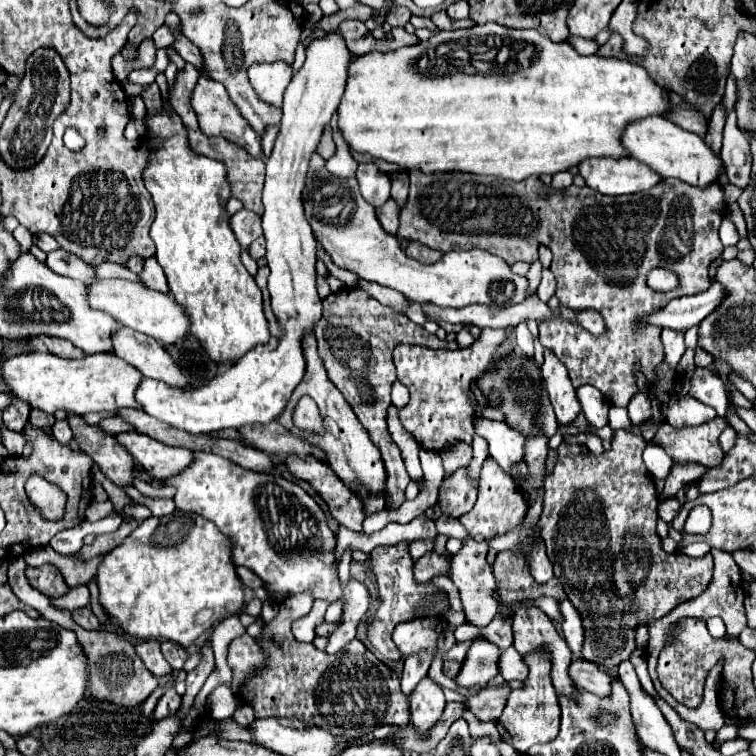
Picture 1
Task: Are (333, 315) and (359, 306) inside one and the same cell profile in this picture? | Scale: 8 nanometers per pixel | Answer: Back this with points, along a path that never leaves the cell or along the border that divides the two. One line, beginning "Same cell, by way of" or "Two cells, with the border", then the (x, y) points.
Same cell, by way of (344, 305)

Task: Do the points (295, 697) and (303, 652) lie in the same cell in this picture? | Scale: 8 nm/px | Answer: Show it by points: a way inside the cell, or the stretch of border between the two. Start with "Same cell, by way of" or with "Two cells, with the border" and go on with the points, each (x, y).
Same cell, by way of (298, 677)

